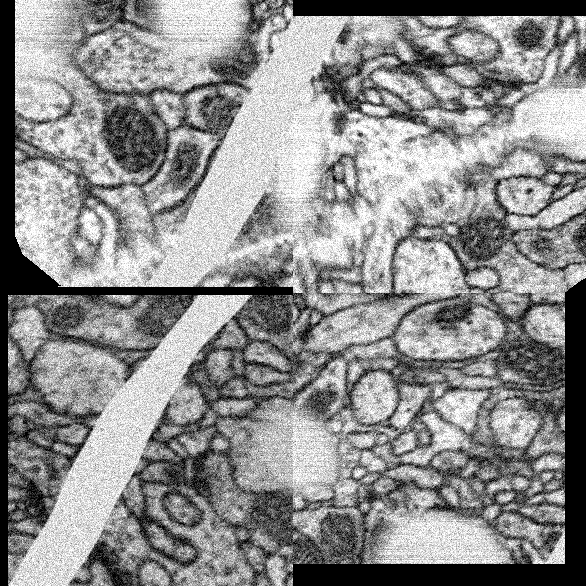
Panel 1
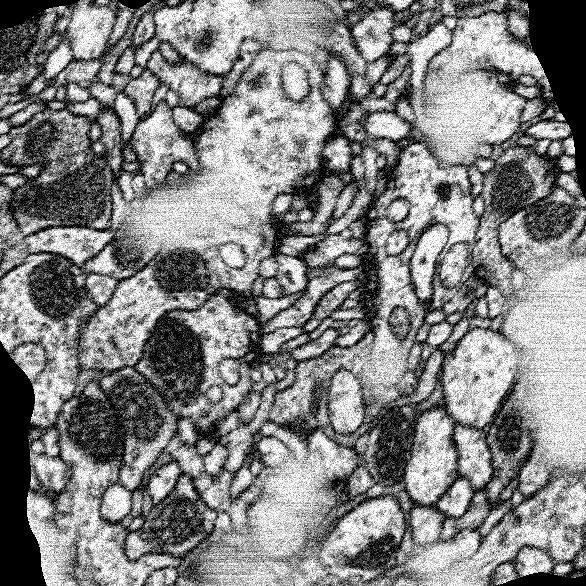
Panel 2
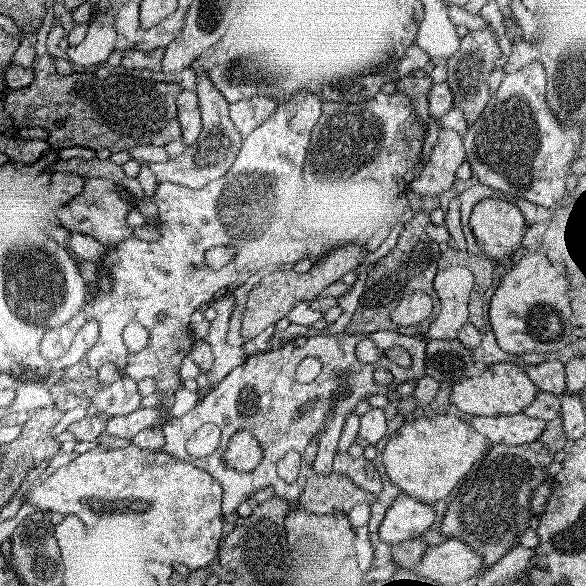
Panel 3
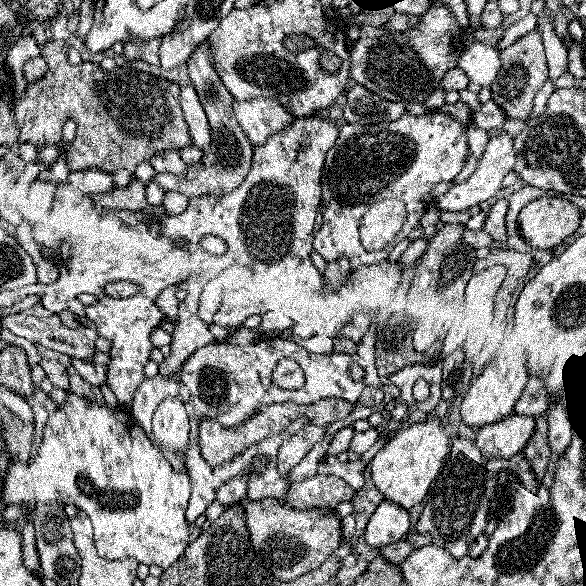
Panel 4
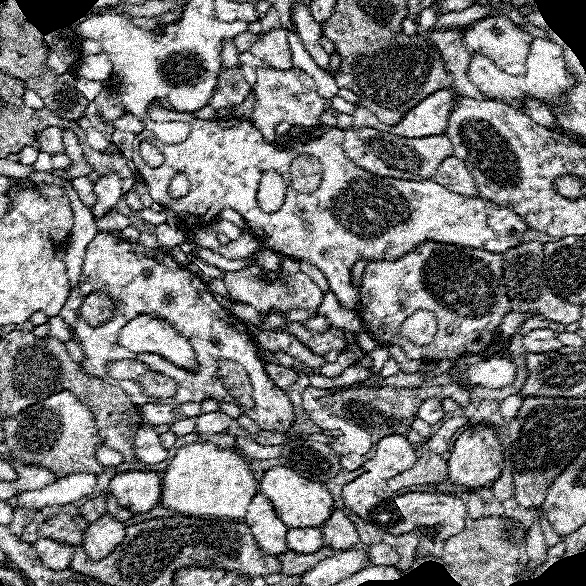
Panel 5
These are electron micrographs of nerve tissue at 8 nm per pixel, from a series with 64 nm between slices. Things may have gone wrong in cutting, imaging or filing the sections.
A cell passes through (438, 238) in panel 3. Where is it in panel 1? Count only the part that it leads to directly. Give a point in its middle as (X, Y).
(406, 442)

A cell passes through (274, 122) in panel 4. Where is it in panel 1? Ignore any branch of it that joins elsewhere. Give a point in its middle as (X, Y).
(170, 107)

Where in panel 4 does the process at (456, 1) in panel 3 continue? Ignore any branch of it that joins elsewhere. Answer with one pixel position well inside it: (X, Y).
(489, 17)

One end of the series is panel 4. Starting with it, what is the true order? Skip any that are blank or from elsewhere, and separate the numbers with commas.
4, 3, 5, 2, 1

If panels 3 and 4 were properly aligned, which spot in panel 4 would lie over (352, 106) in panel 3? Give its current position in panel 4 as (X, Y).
(375, 131)

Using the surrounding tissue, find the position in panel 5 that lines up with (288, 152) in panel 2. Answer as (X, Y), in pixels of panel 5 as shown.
(193, 187)

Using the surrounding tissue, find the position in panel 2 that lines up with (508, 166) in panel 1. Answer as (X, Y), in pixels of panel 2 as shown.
(380, 69)

